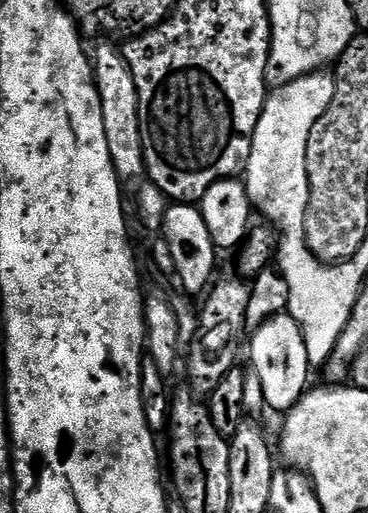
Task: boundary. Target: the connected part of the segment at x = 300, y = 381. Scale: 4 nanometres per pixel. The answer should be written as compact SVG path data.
M284 312L273 316L267 322L257 327L251 337L250 369L261 376L261 387L268 411L292 410L303 399L308 389L307 377L313 371L313 364L309 360L309 352L305 352L305 336L303 330L292 318L290 313Z

